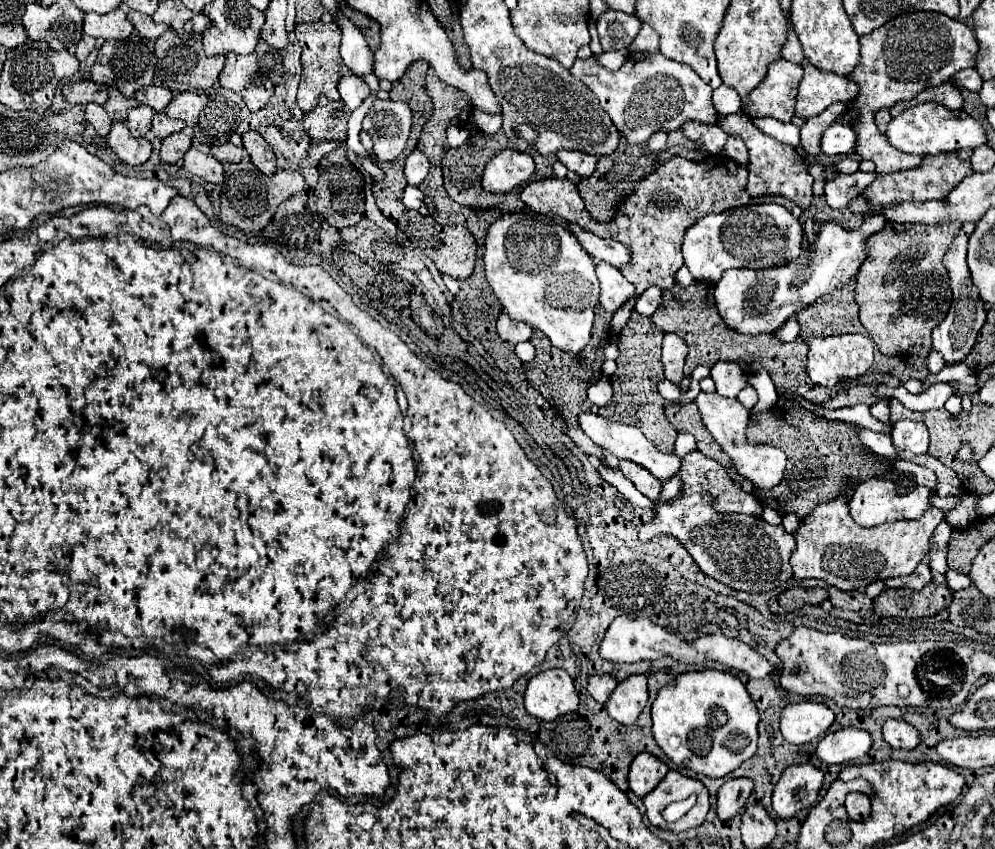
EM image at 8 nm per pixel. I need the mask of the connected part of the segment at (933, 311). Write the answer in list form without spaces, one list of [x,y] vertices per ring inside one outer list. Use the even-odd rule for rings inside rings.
[[[888,222],[868,238],[868,258],[856,278],[856,298],[860,322],[882,354],[896,356],[900,350],[912,358],[928,354],[930,334],[944,320],[952,304],[952,290],[942,258],[958,230],[960,224]]]

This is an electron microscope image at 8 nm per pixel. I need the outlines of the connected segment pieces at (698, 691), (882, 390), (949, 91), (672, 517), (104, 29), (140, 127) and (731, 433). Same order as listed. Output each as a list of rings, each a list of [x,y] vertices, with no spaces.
[[[704,668],[680,674],[658,692],[652,704],[652,720],[654,738],[664,754],[696,774],[724,778],[756,754],[760,722],[756,704],[740,678],[726,670]]]
[[[932,384],[926,392],[922,392],[922,394],[910,394],[904,386],[900,386],[900,388],[888,388],[888,386],[876,386],[876,390],[874,390],[874,396],[878,396],[878,398],[884,398],[884,396],[890,396],[890,398],[896,398],[896,400],[900,400],[906,408],[910,408],[910,410],[918,410],[918,412],[926,412],[926,410],[936,410],[936,408],[942,408],[944,406],[944,402],[952,396],[952,394],[958,394],[956,392],[956,388],[954,386],[950,386],[950,384]]]
[[[940,84],[940,86],[930,86],[926,90],[922,90],[914,100],[910,100],[908,104],[922,104],[922,102],[936,102],[936,104],[944,104],[950,110],[960,110],[962,106],[962,94],[956,86]]]
[[[620,460],[618,468],[646,498],[656,504],[656,515],[652,523],[644,524],[638,532],[638,538],[642,542],[648,542],[660,534],[674,536],[706,576],[734,590],[774,590],[792,578],[792,566],[788,560],[796,546],[796,540],[782,526],[772,526],[758,516],[730,512],[720,514],[714,510],[714,498],[710,492],[680,496],[674,502],[658,502],[662,492],[662,482],[658,478],[630,460]]]
[[[116,8],[108,14],[86,14],[84,16],[84,32],[92,38],[102,40],[124,40],[132,34],[134,26],[128,22],[126,14]]]
[[[136,106],[136,108],[132,108],[128,112],[128,118],[126,118],[130,134],[136,136],[136,138],[142,138],[150,130],[152,116],[154,116],[154,112],[148,106]]]
[[[700,392],[694,402],[702,414],[704,426],[710,430],[710,434],[722,446],[722,450],[732,458],[740,476],[748,478],[758,490],[770,490],[780,484],[780,480],[784,476],[784,468],[786,468],[784,452],[774,446],[746,442],[746,426],[748,426],[750,412],[736,398],[722,398],[718,392],[714,392],[714,394]]]

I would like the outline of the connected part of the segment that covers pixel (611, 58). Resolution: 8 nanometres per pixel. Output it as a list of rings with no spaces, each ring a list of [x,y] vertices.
[[[624,48],[624,50],[614,50],[614,52],[602,52],[602,54],[594,56],[594,58],[596,58],[598,64],[602,64],[604,68],[616,70],[616,68],[620,68],[620,66],[626,62],[628,54],[630,54],[630,50]]]

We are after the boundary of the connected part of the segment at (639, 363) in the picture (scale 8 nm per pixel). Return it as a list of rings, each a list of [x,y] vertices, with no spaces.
[[[632,312],[630,324],[624,328],[620,336],[620,356],[616,360],[618,368],[614,376],[610,378],[614,396],[612,400],[600,408],[600,416],[622,422],[622,424],[634,424],[642,430],[642,434],[664,453],[672,453],[677,437],[677,431],[668,421],[664,414],[666,401],[656,390],[658,382],[664,380],[664,370],[660,362],[660,344],[662,344],[664,332],[658,330],[658,326],[652,322],[652,318],[646,318],[638,312]]]

